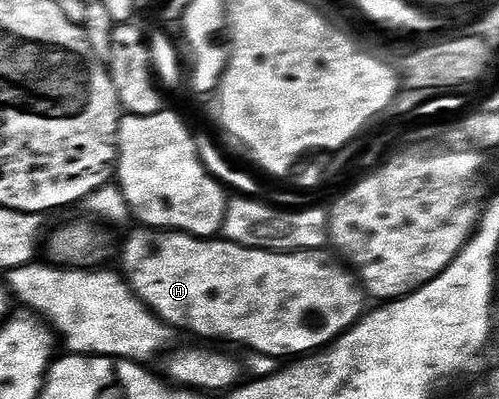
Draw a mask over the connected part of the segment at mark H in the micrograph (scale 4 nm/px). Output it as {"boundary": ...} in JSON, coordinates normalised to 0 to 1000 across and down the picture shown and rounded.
{"boundary":[[[289,566],[277,569],[273,576],[277,581],[263,584],[251,602],[251,634],[242,642],[244,667],[240,664],[246,674],[251,699],[259,707],[261,722],[341,822],[349,827],[365,822],[367,830],[381,832],[387,842],[405,842],[411,850],[405,855],[435,857],[427,852],[453,852],[459,862],[485,862],[485,875],[525,882],[537,892],[601,897],[665,862],[685,832],[705,822],[727,789],[727,769],[723,772],[723,742],[727,744],[727,732],[719,719],[717,704],[681,659],[675,659],[677,664],[657,662],[655,654],[641,652],[641,639],[625,632],[537,632],[525,622],[479,617],[471,607],[449,596],[405,596],[399,591],[379,591],[373,581],[343,581],[313,571],[293,571]]]}

